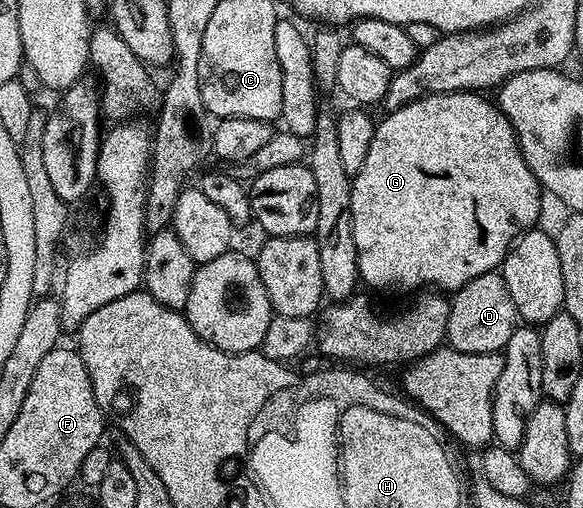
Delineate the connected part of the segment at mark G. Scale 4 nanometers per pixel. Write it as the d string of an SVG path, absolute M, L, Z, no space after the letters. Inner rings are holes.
M477 91L430 93L428 97L420 97L403 107L386 112L386 117L376 122L367 159L363 159L363 167L351 177L351 231L355 239L357 266L362 275L395 277L411 282L414 287L436 287L441 291L456 291L479 275L494 272L513 248L513 242L526 229L532 229L540 222L537 220L541 217L541 197L543 198L541 182L523 159L521 150L517 147L517 136L505 113L497 108L490 98L488 101L485 97L488 96Z

